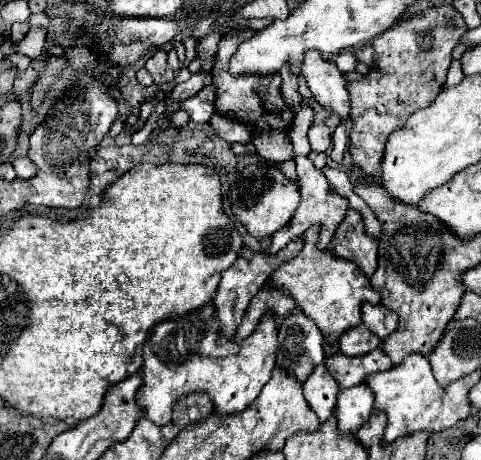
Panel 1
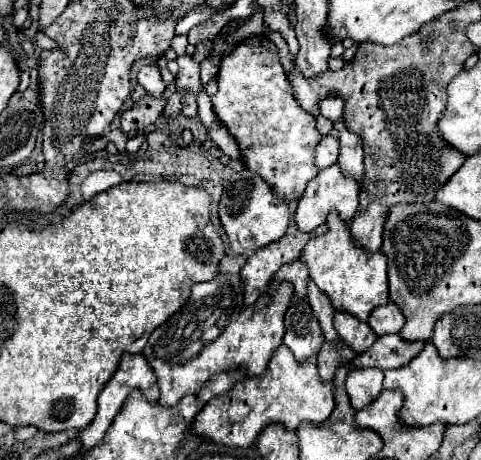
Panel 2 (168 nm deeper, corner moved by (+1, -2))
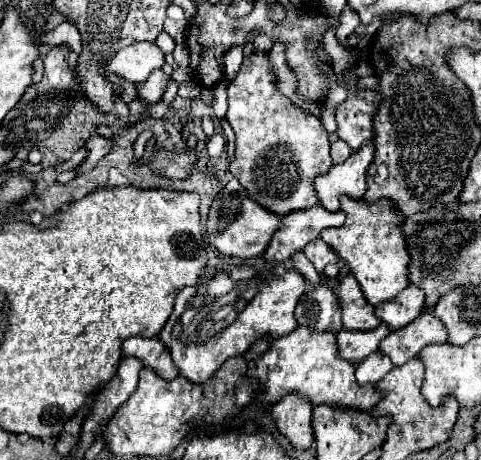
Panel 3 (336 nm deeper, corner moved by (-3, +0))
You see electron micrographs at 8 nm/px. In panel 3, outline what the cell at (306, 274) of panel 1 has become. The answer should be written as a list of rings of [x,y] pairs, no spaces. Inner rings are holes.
[[[344,196],[342,212],[346,214],[346,222],[340,228],[324,230],[320,238],[348,266],[350,274],[358,280],[362,294],[370,306],[394,300],[408,286],[406,280],[408,254],[404,252],[404,236],[400,230],[404,218],[396,214],[388,200],[366,204],[364,200],[352,200]]]

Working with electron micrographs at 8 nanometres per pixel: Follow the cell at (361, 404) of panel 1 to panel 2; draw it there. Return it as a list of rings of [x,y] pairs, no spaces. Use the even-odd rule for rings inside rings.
[[[350,370],[346,376],[346,392],[350,396],[350,404],[354,410],[366,408],[382,390],[384,372],[382,370]]]

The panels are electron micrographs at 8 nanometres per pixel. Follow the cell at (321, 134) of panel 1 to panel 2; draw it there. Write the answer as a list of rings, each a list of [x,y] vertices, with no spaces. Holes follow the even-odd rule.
[[[330,134],[322,138],[324,142],[320,142],[320,146],[316,148],[316,166],[322,168],[328,168],[332,164],[336,164],[338,160],[338,154],[340,154],[340,144],[336,138],[332,138]]]

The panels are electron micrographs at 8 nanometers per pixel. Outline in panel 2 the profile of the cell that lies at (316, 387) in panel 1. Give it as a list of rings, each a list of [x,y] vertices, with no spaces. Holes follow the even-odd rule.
[[[336,340],[336,342],[324,342],[320,352],[318,352],[318,370],[320,370],[320,378],[324,382],[332,380],[336,370],[340,368],[342,362],[352,362],[352,358],[356,358],[358,354],[352,354],[344,342]]]

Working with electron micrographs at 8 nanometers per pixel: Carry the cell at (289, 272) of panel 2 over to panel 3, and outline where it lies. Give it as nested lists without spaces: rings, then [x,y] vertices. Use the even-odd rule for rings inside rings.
[[[320,238],[314,240],[312,244],[304,246],[302,252],[304,252],[304,256],[314,264],[314,268],[318,268],[318,272],[322,272],[328,262],[336,262],[334,252],[332,252],[330,248],[326,248],[326,244],[324,244]]]

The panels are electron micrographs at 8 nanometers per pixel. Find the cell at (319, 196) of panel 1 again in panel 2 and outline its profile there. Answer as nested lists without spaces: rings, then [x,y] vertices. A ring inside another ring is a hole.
[[[334,164],[334,166],[326,168],[326,170],[320,170],[320,174],[308,182],[308,188],[306,188],[304,196],[298,202],[298,210],[296,210],[294,220],[296,220],[298,228],[306,230],[306,232],[314,230],[320,224],[324,224],[330,210],[338,210],[340,218],[346,220],[346,222],[350,222],[352,216],[358,210],[358,194],[360,194],[360,184],[354,178],[344,176],[344,172],[340,170],[340,166]]]

